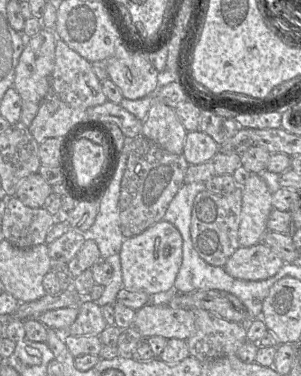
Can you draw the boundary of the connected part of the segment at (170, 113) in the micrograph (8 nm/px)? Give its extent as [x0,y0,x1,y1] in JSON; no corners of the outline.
[141,94,187,154]

